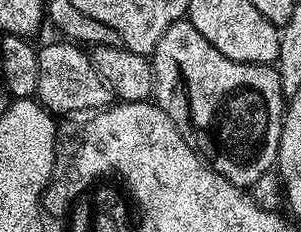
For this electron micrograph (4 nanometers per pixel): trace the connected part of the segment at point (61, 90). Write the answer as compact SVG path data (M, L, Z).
M60 42L64 44L48 44L37 51L38 58L38 86L36 96L39 103L43 104L49 112L86 112L95 113L97 110L107 109L113 103L114 97L109 88L104 85L104 80L96 73L96 66L92 63L89 53L83 47L72 42Z

